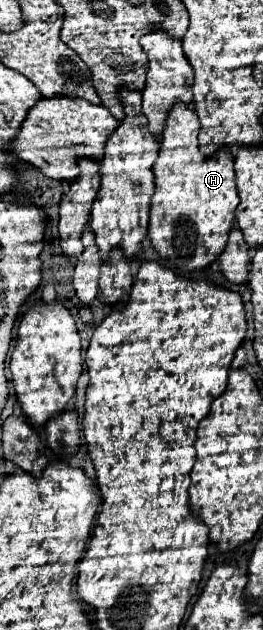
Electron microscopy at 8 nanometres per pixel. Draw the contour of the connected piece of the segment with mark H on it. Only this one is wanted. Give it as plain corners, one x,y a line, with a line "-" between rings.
178,100
168,112
166,126
160,138
160,154
152,172
156,176
156,190
150,206
148,236
156,252
162,258
170,260
172,268
178,274
190,276
190,272
208,266
224,250
228,242
228,232
234,222
234,210
240,202
236,192
236,182
234,182
234,156
226,146
218,148
218,152
214,152
208,158
202,156
198,150
198,116
190,104
184,104

